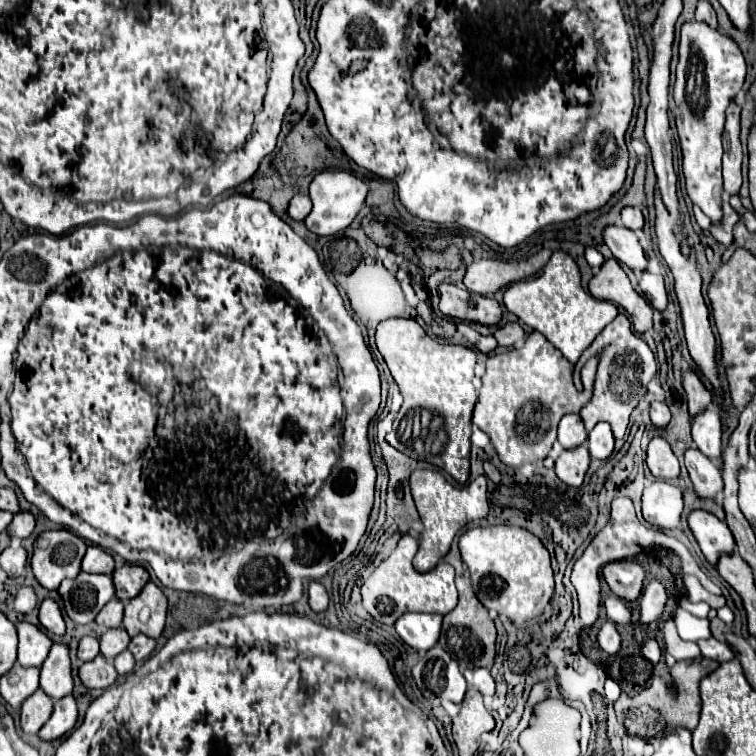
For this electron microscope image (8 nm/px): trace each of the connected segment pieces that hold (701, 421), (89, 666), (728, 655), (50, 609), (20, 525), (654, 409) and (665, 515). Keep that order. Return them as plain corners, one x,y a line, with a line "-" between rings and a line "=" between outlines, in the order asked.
710,405
706,411
700,411
698,415
692,417
692,441
694,445
712,461
720,463
722,459
722,423
718,409
=
98,655
94,661
88,661
78,669
78,677
86,689
106,689
116,681
118,675
116,669
=
710,637
706,641
698,641
698,645
702,649
702,655
708,657
708,659
714,659
714,661
722,663
722,661
730,661
734,657
732,647
722,643
722,641
718,641
718,639
714,639
714,637
=
44,599
40,603
38,621
40,621
40,627
48,635
60,635
62,637
64,631
66,631
66,625
64,625
64,619
62,619
62,613
60,613
60,607
52,599
=
16,513
10,527
8,527
8,535
18,537
18,539
26,539
34,531
34,525
36,523
30,513
=
654,401
650,405
650,421
654,427
666,427
670,423
670,409
666,403
=
654,481
644,489
642,515
658,527
678,527
682,515
682,491
670,481

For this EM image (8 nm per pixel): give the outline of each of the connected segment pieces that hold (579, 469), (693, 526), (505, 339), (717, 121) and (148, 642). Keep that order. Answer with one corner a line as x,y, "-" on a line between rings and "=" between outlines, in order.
580,445
576,449
560,453
560,457
556,459
556,475
570,487
580,487
588,471
588,465
590,465
590,453
586,445
=
696,509
688,515
688,527
698,541
704,557
716,565
718,557
722,553
732,553
734,551
734,537
732,531
724,521
720,521
716,515
=
512,321
512,323
506,323
506,325
498,327
494,331
494,337
496,337
496,341
498,341
500,347
512,347
514,341
518,341
518,339
524,337
524,329
520,327
520,323
=
686,21
680,29
680,61
676,69
676,81
674,81
674,103
676,103
676,129
682,145
682,171
686,179
686,193
692,199
694,205
700,205
700,209
712,219
712,223
718,223
722,219
722,131
726,123
726,109
736,99
738,91
742,89
746,77
746,63
740,47
724,35
720,29
708,27
704,21
=
138,635
138,637
130,639
128,651
134,655
136,661
144,661
144,659
150,657
150,653
154,651
154,647
156,647
156,639
150,639
146,635

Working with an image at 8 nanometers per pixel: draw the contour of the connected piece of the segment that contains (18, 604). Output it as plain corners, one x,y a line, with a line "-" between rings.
22,587
14,599
14,611
16,613
30,613
36,607
38,599
32,587

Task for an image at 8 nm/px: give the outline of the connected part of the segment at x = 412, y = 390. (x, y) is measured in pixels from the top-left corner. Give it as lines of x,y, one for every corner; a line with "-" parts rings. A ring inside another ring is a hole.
386,319
376,329
376,347
382,353
404,403
396,427
386,441
412,459
424,459
466,483
470,475
470,433
476,389
472,385
476,351
462,345
436,343
414,319

